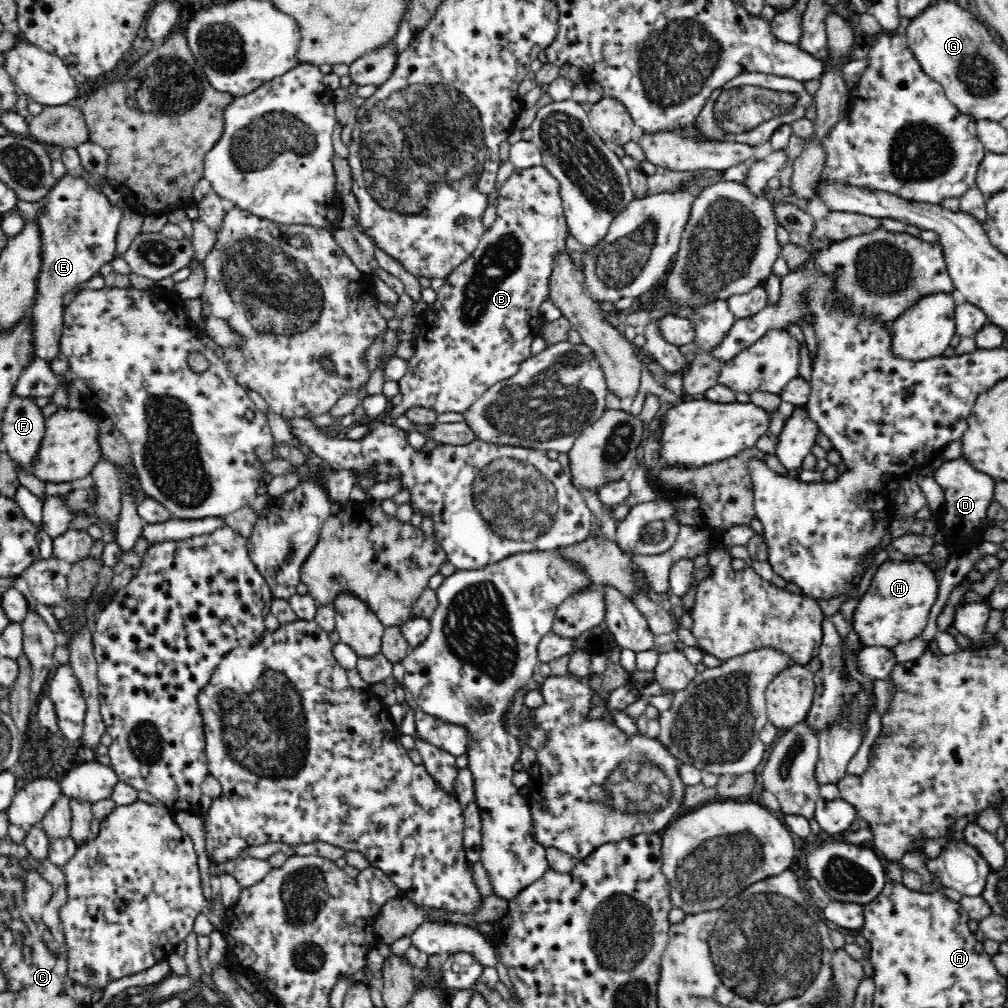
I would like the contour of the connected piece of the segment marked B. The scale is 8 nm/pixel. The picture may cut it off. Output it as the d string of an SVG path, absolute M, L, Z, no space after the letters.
M542 164L533 166L526 169L514 169L512 174L503 182L499 188L499 197L496 210L496 220L490 228L485 230L483 236L480 238L480 242L476 250L471 256L460 264L460 267L456 268L448 278L444 279L444 284L437 291L436 301L428 306L428 310L422 311L418 314L419 330L411 341L414 347L414 355L408 362L408 370L406 374L400 378L399 388L401 390L402 400L400 404L395 407L390 406L385 409L383 415L384 423L390 423L395 425L395 421L398 417L405 415L405 412L409 408L424 407L437 414L444 414L444 412L458 412L463 414L486 392L493 384L500 383L503 380L510 379L518 372L520 362L526 360L531 355L531 341L534 337L540 334L545 318L540 312L540 304L544 300L549 298L549 283L552 280L552 272L554 272L554 266L556 266L556 260L558 256L562 256L562 253L567 252L566 242L569 237L569 229L563 214L562 197L560 197L560 183L556 180L555 176Z

